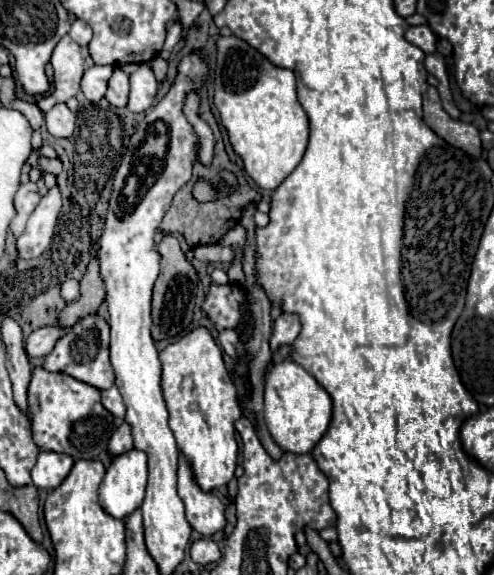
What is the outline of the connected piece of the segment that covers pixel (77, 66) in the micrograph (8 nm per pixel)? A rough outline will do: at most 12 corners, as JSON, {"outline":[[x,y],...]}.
{"outline":[[63,36],[53,50],[53,90],[37,98],[49,112],[79,92],[81,46]]}

